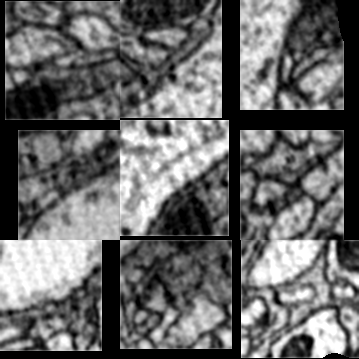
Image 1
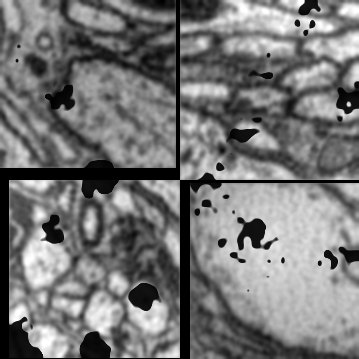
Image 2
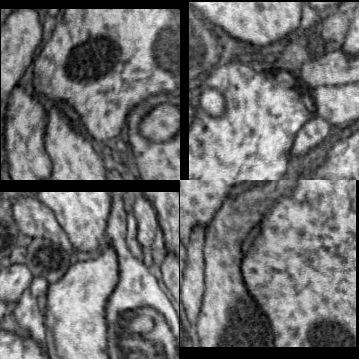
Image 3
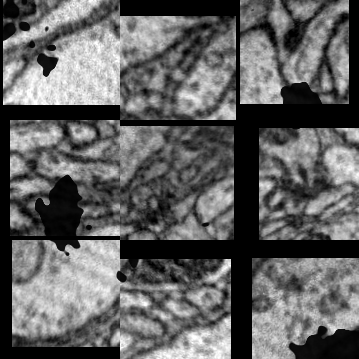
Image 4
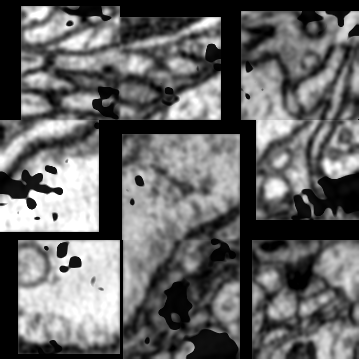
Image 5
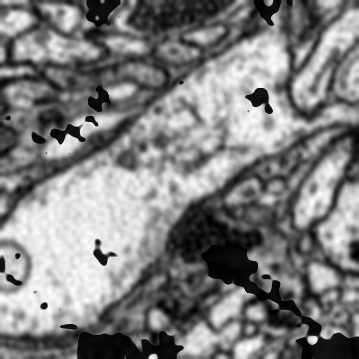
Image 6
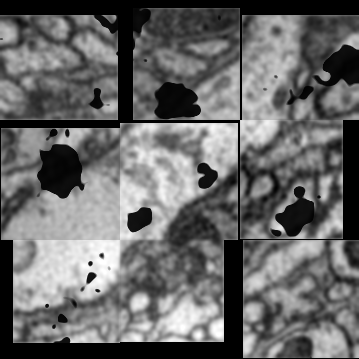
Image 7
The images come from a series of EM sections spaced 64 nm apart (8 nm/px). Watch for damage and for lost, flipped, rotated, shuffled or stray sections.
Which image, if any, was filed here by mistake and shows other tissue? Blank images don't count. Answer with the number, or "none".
3

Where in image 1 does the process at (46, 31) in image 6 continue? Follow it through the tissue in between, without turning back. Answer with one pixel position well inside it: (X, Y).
(31, 45)

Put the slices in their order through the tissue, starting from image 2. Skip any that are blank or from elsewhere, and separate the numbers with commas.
2, 5, 4, 6, 7, 1

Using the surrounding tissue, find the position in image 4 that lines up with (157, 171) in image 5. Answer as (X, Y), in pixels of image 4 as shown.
(297, 296)

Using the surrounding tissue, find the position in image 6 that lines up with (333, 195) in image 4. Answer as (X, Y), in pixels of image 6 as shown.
(309, 305)

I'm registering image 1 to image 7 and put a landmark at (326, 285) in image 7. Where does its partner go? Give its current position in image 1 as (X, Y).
(325, 284)

